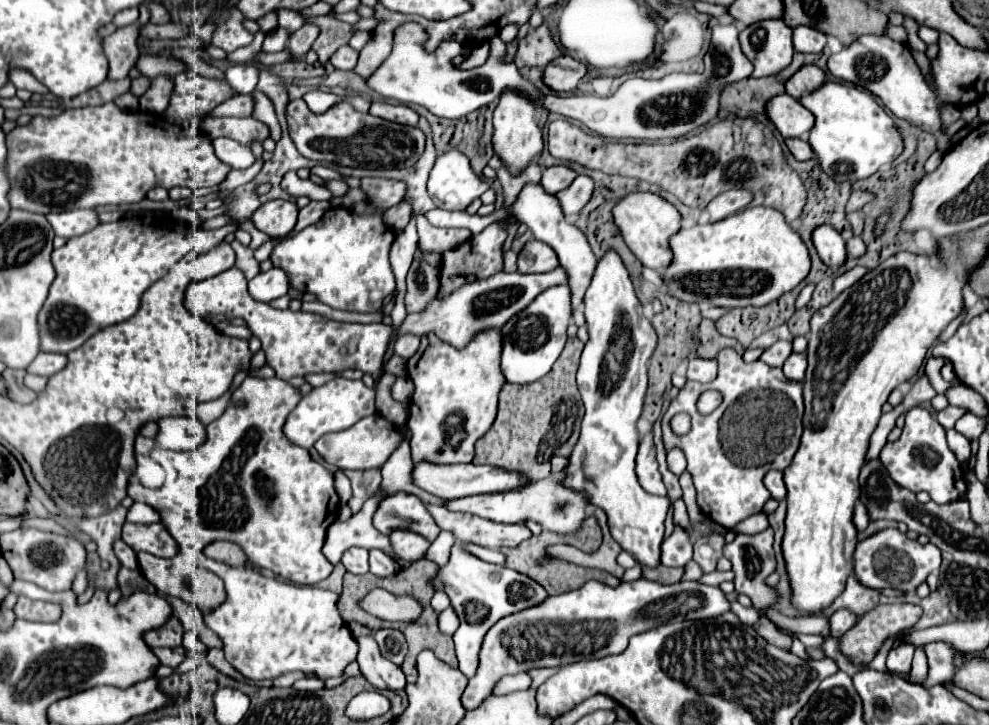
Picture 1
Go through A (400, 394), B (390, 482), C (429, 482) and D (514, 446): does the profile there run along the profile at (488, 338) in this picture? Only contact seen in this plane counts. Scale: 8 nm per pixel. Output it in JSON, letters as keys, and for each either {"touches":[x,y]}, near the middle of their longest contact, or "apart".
{"A":{"touches":[412,388]},"B":{"touches":[410,450]},"C":{"touches":[442,463]},"D":{"touches":[491,425]}}

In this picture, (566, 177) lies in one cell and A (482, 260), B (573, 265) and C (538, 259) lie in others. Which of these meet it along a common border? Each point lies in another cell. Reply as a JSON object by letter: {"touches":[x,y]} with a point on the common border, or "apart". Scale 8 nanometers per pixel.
{"A":"apart","B":{"touches":[545,189]},"C":"apart"}

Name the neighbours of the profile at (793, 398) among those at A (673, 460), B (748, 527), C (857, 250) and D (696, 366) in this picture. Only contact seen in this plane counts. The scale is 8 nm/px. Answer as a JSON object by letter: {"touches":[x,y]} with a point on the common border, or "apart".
{"A":{"touches":[683,453]},"B":{"touches":[747,517]},"C":"apart","D":{"touches":[709,381]}}

